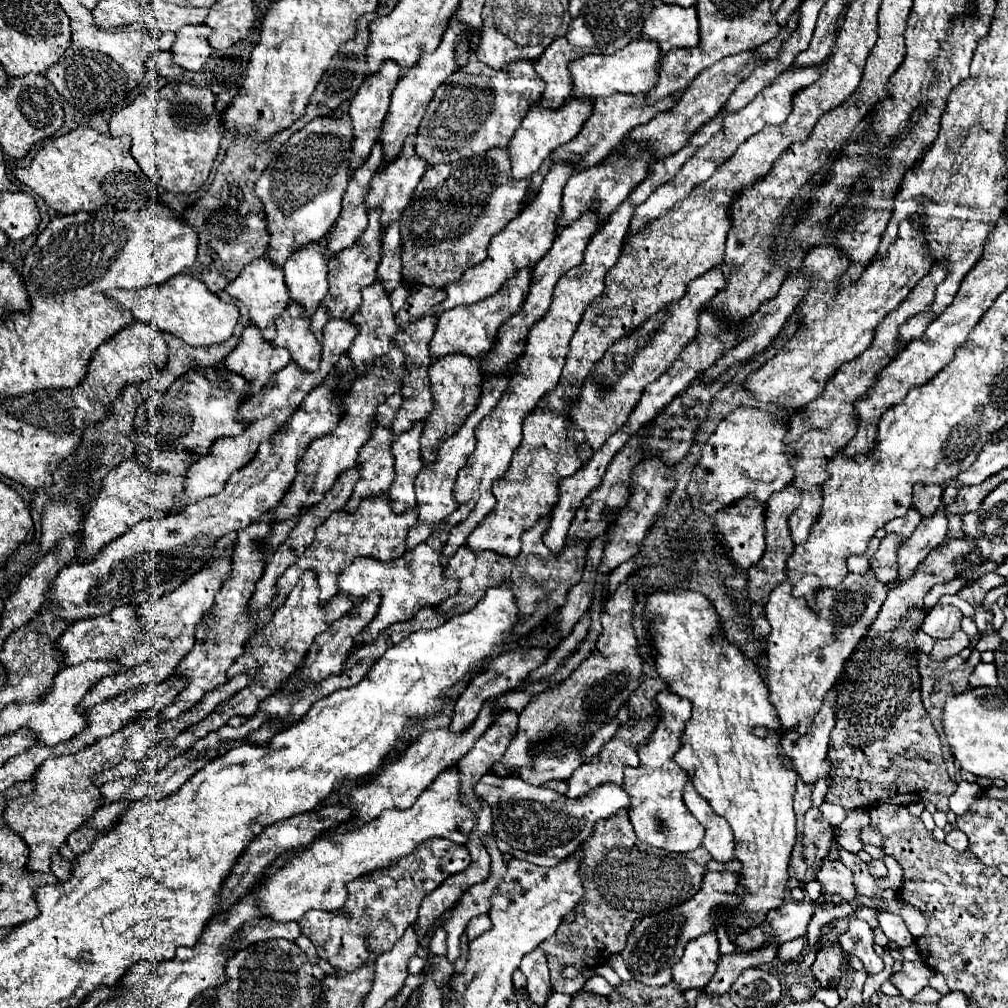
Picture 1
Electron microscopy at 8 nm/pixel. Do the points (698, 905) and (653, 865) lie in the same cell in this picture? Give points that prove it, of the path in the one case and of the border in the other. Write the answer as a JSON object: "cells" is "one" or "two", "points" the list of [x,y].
{"cells":"two","points":[[635,922],[638,919],[670,910],[670,907],[678,906],[690,900],[698,892],[698,889],[701,889],[702,879],[708,872]]}

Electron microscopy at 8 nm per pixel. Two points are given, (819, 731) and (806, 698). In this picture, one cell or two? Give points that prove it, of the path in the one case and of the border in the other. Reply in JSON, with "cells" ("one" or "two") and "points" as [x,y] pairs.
{"cells":"two","points":[[783,736],[790,731],[796,732],[798,735],[805,735],[809,729],[809,724],[821,711],[826,695],[832,689],[835,689]]}

